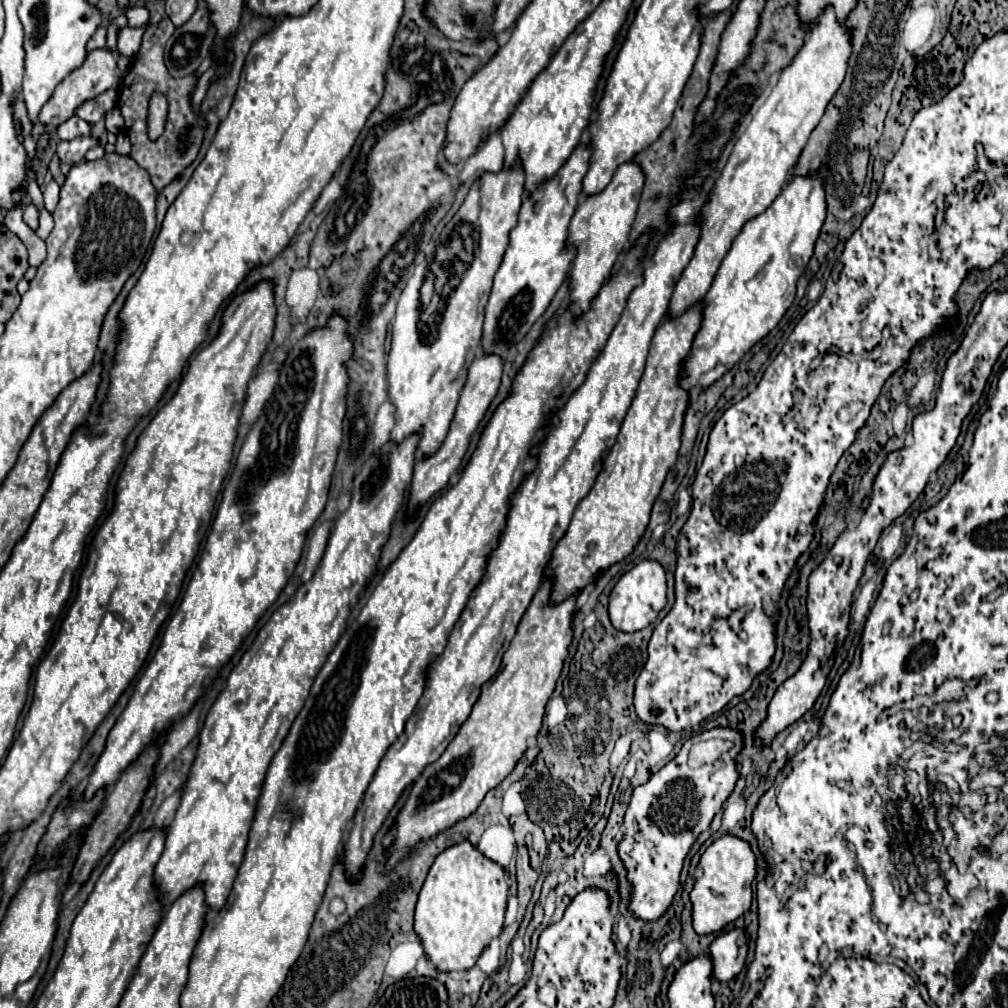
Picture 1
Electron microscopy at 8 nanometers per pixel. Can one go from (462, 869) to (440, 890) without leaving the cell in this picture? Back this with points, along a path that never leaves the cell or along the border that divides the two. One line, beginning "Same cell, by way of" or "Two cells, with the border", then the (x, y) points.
Same cell, by way of (451, 877)

